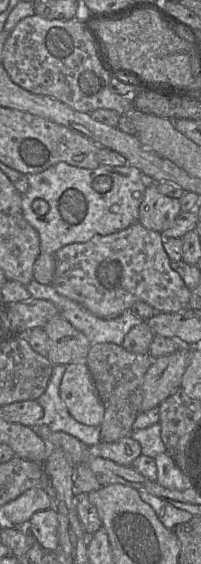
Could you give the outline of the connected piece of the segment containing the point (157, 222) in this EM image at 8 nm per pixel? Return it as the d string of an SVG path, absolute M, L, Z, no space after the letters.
M157 183L146 187L144 199L139 207L138 222L149 230L162 233L172 225L180 213L179 199L161 194Z

